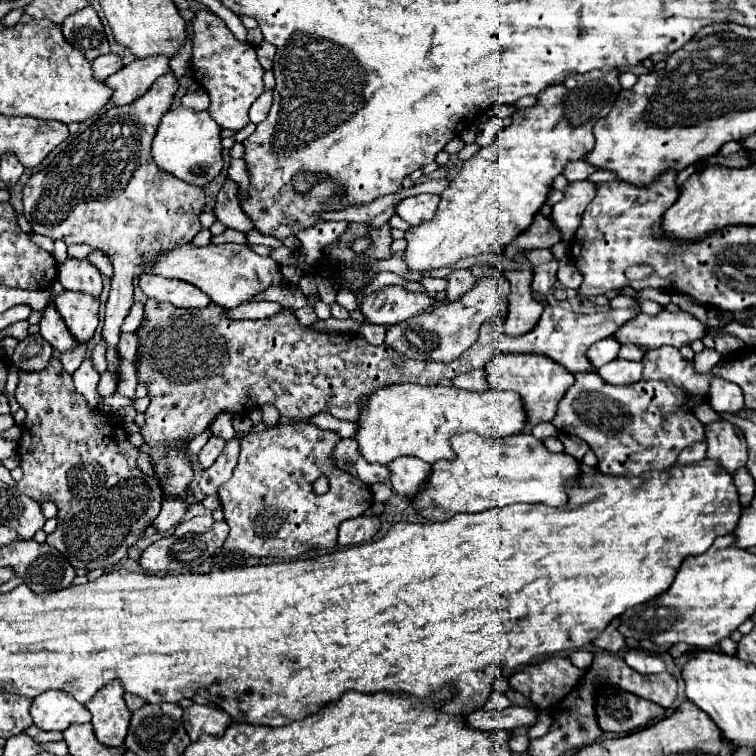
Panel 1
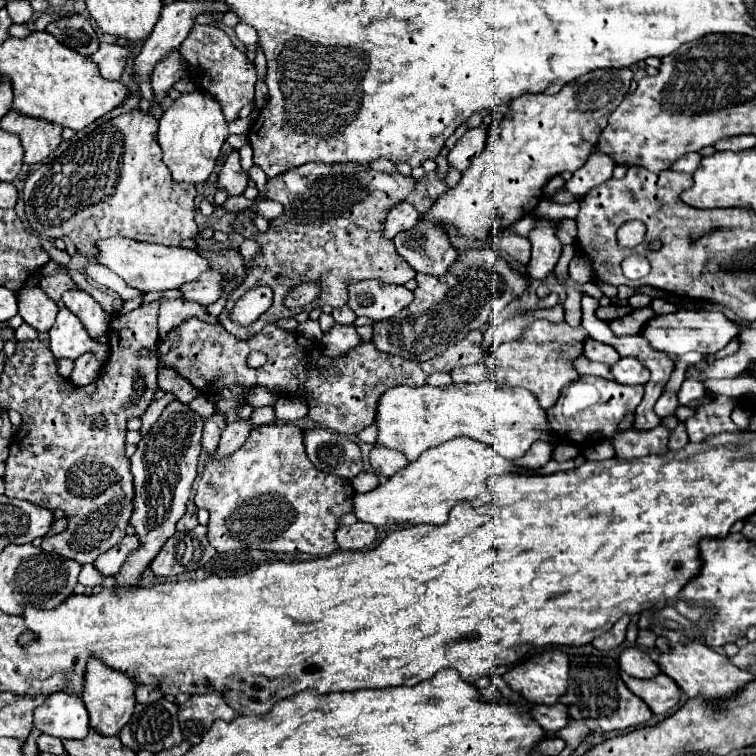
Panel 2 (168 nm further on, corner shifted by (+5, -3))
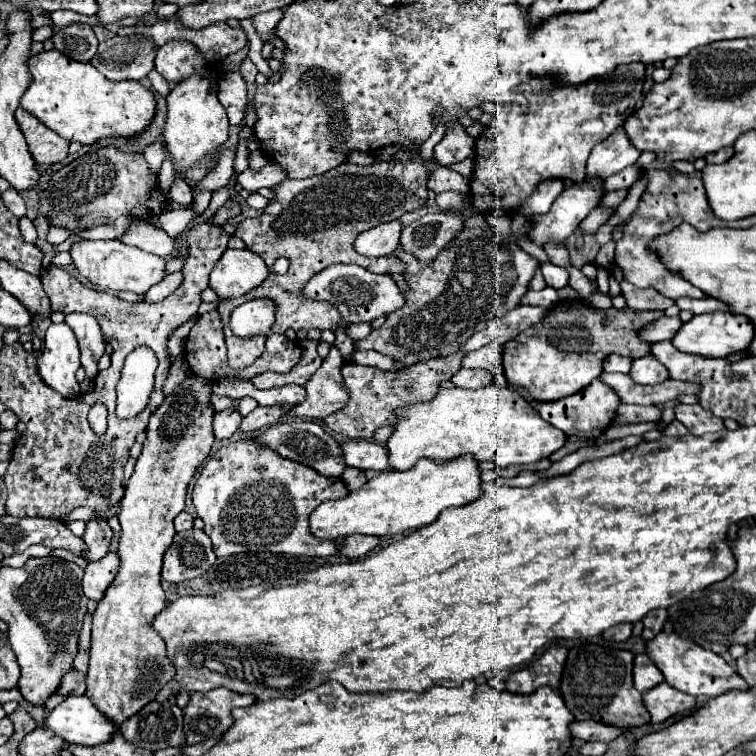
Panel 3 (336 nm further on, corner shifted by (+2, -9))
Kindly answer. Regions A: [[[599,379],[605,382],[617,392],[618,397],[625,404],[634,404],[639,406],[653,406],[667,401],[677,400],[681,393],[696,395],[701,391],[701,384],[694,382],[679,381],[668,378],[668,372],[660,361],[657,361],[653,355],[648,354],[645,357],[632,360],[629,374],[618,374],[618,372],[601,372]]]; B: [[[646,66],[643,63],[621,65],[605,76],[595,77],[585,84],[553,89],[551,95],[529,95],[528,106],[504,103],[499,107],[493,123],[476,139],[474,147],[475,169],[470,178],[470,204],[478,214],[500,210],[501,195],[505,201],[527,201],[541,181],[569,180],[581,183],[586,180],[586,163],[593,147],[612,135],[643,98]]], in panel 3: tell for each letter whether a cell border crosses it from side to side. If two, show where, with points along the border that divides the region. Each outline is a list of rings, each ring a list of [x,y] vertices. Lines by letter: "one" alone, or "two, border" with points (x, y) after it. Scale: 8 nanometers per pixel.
A: two, border (628, 374), (633, 381), (641, 384), (656, 384), (668, 379)
B: one

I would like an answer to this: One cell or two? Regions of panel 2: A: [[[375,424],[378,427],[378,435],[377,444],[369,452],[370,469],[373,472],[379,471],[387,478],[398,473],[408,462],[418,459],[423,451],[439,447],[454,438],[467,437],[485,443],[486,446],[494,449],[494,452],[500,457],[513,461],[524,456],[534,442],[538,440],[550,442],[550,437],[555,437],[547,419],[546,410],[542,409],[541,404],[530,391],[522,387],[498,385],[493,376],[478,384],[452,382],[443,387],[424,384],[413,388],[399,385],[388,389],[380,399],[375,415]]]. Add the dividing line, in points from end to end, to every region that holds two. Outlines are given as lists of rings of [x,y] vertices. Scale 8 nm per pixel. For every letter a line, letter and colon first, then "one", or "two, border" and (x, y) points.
A: two, border (377, 444), (383, 444), (398, 450), (409, 461)

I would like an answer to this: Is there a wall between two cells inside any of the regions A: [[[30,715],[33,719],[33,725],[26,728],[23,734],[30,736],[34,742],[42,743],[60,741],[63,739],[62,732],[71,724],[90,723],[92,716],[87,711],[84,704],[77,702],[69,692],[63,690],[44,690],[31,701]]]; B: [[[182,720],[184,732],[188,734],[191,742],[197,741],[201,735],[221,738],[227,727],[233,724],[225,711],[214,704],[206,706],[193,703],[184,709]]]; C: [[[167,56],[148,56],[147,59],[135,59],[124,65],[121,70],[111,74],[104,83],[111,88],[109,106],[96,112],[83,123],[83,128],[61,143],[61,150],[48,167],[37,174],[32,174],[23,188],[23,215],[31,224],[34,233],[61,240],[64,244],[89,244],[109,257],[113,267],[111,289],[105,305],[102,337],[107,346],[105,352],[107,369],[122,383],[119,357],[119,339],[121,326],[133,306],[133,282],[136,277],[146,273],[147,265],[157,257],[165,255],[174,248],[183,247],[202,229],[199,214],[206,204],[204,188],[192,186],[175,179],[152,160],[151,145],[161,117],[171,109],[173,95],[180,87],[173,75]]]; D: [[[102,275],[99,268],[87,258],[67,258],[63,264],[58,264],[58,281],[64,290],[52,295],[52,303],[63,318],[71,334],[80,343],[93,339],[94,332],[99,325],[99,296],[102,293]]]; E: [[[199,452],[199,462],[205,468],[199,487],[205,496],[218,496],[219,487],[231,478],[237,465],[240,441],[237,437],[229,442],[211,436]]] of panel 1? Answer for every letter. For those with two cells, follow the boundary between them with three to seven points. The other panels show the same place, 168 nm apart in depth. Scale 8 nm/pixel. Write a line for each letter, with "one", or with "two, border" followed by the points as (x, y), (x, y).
A: two, border (33, 725), (43, 730), (57, 730), (61, 733)
B: one
C: two, border (172, 73), (163, 73), (144, 93), (129, 103), (109, 106)
D: two, border (64, 289), (84, 291), (98, 297)
E: two, border (226, 442), (215, 462), (205, 469)

